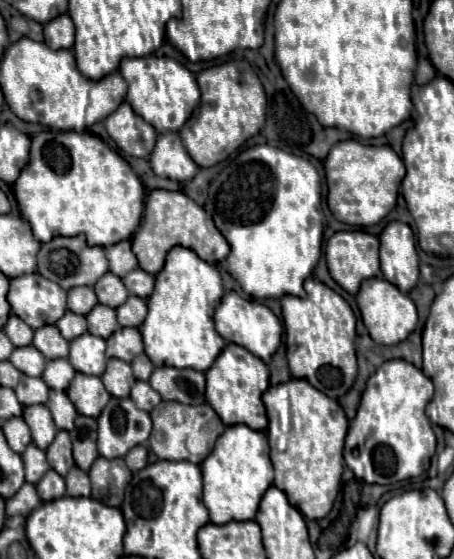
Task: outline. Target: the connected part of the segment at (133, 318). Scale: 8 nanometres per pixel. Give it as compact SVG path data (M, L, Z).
M130 295L126 299L126 303L116 309L116 315L118 315L118 323L122 327L140 327L146 317L146 301Z

